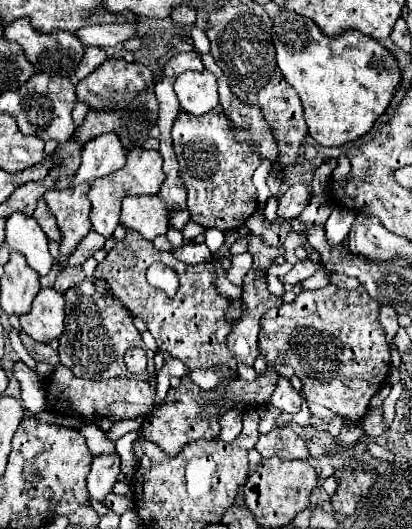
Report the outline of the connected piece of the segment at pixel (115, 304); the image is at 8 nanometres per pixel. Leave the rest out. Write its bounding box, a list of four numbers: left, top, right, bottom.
[60,279,147,379]

